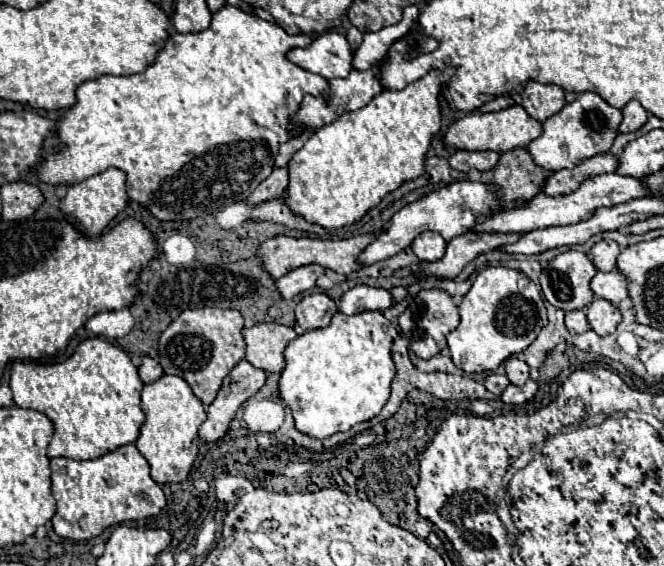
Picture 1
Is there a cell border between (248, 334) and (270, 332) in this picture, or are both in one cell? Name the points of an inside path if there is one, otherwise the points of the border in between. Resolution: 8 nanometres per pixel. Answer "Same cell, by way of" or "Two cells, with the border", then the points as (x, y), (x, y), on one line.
Same cell, by way of (259, 333)

